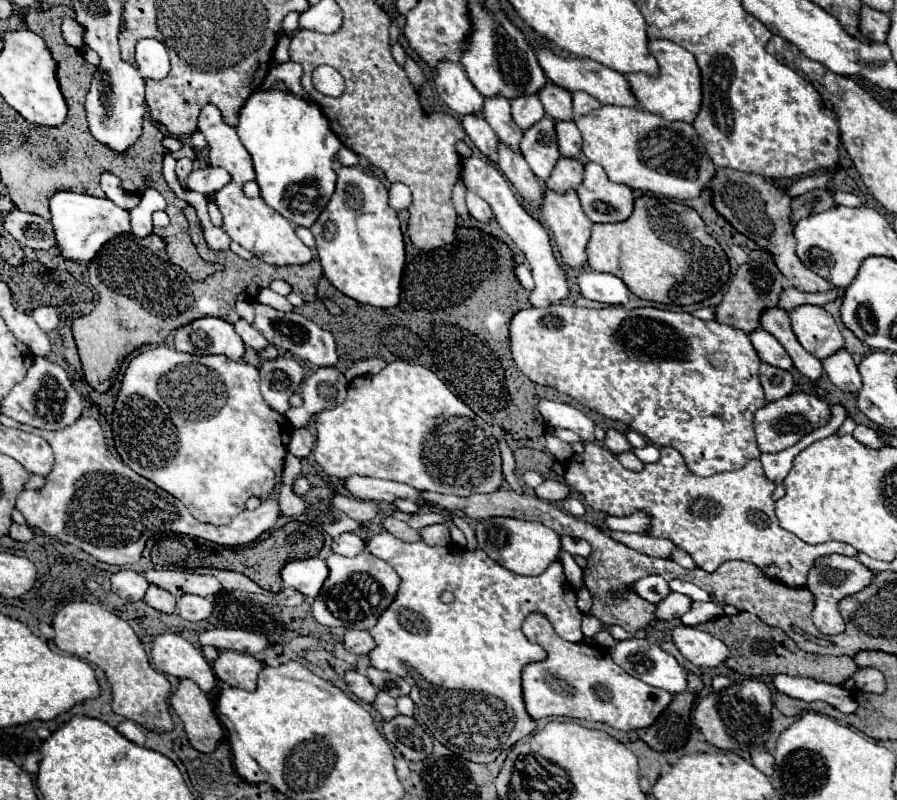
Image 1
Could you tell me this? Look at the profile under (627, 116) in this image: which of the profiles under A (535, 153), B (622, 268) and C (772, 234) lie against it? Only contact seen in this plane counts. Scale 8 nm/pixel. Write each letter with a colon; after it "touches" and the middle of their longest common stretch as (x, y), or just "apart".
A: apart
B: touches (661, 196)
C: touches (712, 177)

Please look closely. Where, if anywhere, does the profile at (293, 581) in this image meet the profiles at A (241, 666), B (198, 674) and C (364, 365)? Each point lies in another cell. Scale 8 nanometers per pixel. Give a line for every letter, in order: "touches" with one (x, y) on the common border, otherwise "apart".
A: apart
B: apart
C: apart

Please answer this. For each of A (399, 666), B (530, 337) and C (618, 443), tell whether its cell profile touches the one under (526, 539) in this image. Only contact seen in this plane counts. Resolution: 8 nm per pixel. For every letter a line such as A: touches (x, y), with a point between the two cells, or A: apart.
A: touches (511, 570)
B: apart
C: apart

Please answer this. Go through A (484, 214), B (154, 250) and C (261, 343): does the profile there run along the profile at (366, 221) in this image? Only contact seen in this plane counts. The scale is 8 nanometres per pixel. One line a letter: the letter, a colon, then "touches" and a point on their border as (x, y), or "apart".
A: apart
B: touches (320, 265)
C: apart

